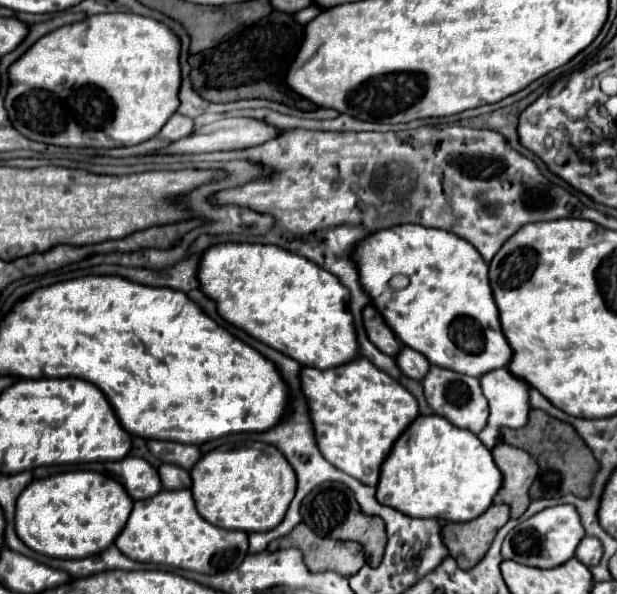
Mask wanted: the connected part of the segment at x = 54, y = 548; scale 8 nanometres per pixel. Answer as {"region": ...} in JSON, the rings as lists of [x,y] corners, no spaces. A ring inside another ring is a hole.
{"region":[[[74,470],[32,480],[16,504],[16,534],[38,554],[52,558],[86,558],[108,548],[126,526],[134,500],[100,472]]]}

